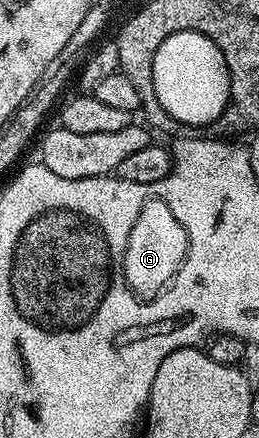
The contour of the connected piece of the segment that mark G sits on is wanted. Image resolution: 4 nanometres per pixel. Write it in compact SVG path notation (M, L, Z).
M154 196L148 197L138 211L123 255L123 273L130 291L139 299L154 299L179 272L187 250L188 236L168 204Z

